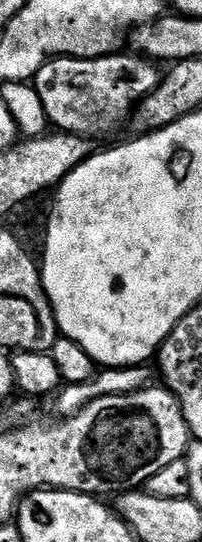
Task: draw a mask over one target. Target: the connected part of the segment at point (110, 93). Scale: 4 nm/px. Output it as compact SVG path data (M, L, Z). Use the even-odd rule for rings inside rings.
M137 53L121 54L100 55L97 59L54 57L37 70L39 101L43 101L49 122L58 132L88 136L89 130L97 127L99 134L109 135L120 123L130 122L138 103L157 88L163 75L148 58Z

